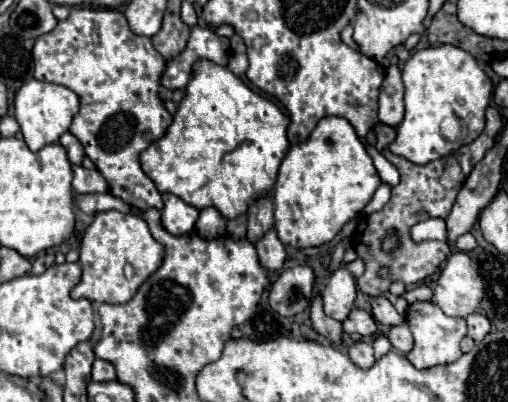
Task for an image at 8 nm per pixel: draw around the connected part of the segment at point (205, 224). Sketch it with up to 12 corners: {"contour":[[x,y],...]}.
{"contour":[[200,211],[194,229],[204,239],[224,237],[226,219]]}

